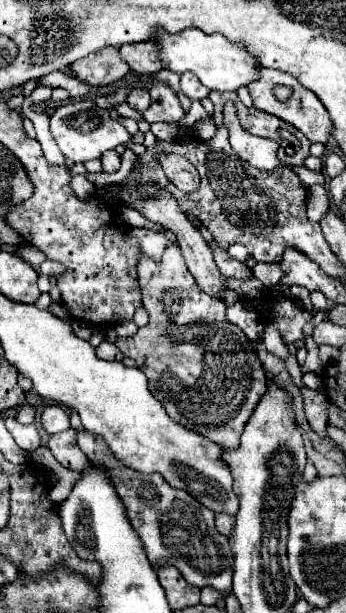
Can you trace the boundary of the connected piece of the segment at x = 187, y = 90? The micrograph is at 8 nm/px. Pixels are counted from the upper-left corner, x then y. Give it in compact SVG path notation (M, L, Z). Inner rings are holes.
M184 73L180 85L182 85L182 93L186 97L190 97L190 99L198 99L200 101L200 99L208 97L208 93L210 93L210 89L204 87L196 77L192 77L192 73Z

